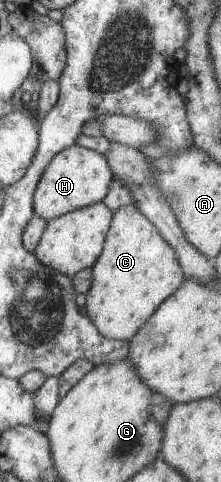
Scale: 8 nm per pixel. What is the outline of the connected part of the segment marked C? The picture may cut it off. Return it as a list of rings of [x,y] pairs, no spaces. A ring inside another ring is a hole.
[[[131,204],[111,216],[101,253],[90,267],[92,282],[84,293],[85,315],[103,337],[128,340],[149,319],[155,308],[184,280],[171,246],[157,228]]]

